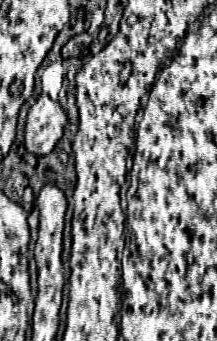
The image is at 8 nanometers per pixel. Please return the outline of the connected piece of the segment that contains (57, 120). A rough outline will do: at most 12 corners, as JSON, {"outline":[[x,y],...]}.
{"outline":[[42,94],[28,110],[24,146],[50,154],[68,124],[66,112]]}

